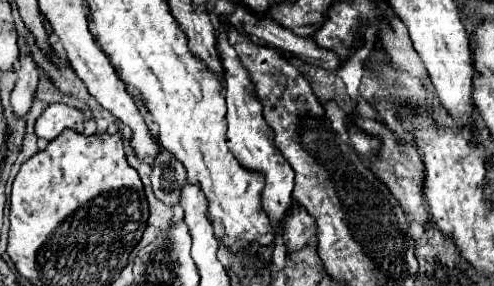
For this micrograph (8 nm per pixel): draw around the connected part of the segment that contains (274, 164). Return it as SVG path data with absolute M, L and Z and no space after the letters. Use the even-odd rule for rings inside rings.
M223 22L221 26L221 38L219 38L219 54L223 58L223 68L225 68L225 98L227 98L227 146L233 150L235 158L241 162L243 168L251 170L251 172L259 172L265 178L265 188L261 194L261 202L265 206L265 212L269 214L271 226L281 230L279 226L279 218L283 218L283 214L287 214L287 210L293 206L291 200L291 192L293 192L293 178L295 172L291 170L291 176L283 164L283 154L279 154L275 142L273 142L273 130L271 126L265 122L263 118L263 108L255 96L253 84L249 80L249 72L241 66L235 50L229 46L227 42L227 26Z

